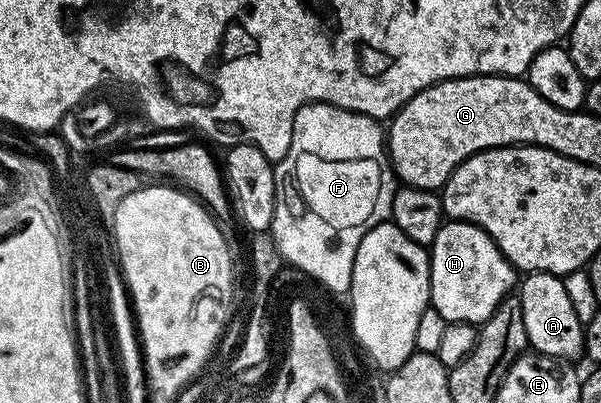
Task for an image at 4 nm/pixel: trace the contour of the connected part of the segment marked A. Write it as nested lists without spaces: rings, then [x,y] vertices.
[[[526,273],[521,278],[520,296],[522,298],[522,310],[524,311],[524,327],[528,331],[530,340],[529,348],[535,353],[543,353],[549,357],[559,359],[574,359],[570,357],[582,357],[582,331],[584,323],[576,315],[572,308],[572,302],[568,299],[566,282],[555,273]]]

